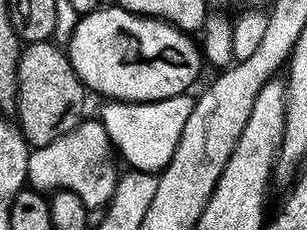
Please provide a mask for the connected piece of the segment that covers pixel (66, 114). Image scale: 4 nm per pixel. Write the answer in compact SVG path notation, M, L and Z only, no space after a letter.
M52 40L26 44L17 70L16 116L21 134L33 143L48 142L79 124L85 105L86 88L73 71L68 54Z

